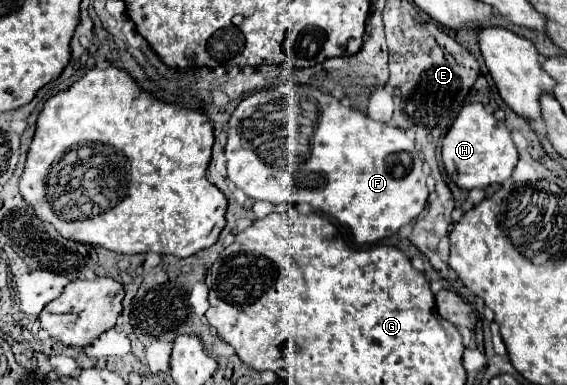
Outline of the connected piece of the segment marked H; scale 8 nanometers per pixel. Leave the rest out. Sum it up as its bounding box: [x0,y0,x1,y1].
[441,102,519,190]

